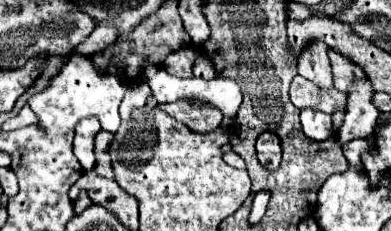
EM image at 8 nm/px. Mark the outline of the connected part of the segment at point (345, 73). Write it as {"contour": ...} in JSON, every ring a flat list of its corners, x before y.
{"contour":[[329,51,331,67,333,67,333,77,335,77,335,89,337,91,347,91,351,87,351,81,363,81,363,71,347,57,341,57,337,51]]}

